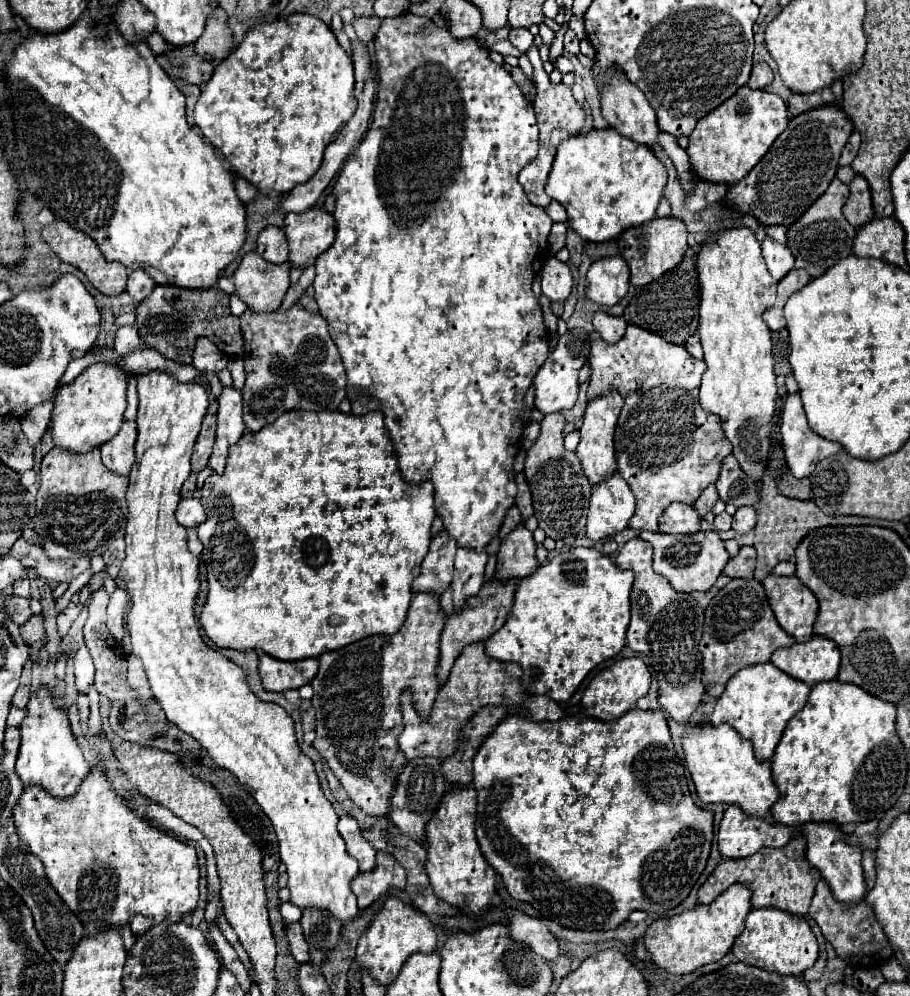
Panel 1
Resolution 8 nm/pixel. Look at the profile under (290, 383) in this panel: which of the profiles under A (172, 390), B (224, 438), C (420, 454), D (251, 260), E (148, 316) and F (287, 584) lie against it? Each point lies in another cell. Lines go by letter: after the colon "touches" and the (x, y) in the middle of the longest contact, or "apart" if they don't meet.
A: apart
B: touches (242, 411)
C: touches (337, 351)
D: touches (262, 311)
E: touches (242, 336)
F: touches (292, 410)

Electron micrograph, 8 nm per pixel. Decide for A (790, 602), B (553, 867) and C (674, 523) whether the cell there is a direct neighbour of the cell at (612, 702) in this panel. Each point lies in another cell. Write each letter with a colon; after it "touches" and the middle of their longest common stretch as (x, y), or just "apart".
A: apart
B: touches (609, 721)
C: apart

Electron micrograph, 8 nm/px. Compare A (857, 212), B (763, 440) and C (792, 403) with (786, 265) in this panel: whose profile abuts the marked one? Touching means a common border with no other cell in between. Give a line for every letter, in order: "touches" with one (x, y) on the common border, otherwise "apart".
A: apart
B: touches (766, 264)
C: apart

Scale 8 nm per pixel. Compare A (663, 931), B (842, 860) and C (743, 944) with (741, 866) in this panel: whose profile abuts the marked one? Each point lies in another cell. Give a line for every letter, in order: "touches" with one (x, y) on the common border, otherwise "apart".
A: touches (728, 888)
B: touches (807, 859)
C: touches (780, 909)

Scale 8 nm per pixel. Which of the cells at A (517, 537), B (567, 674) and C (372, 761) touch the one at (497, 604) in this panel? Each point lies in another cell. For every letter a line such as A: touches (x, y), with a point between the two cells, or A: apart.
A: touches (502, 582)
B: touches (507, 613)
C: touches (438, 654)

